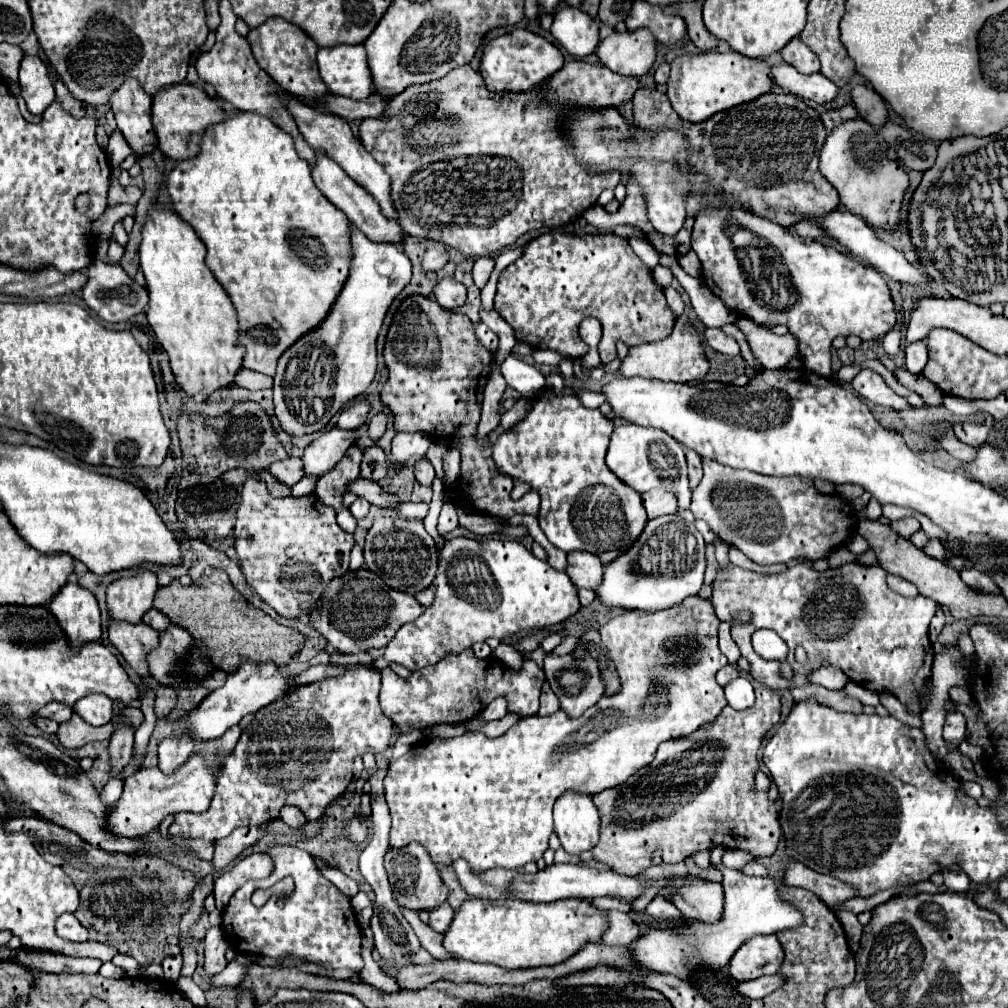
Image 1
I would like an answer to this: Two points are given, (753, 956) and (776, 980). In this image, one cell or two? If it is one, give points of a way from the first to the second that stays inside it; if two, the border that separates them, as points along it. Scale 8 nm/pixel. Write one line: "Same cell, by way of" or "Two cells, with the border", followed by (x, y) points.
Two cells, with the border (735, 982), (753, 980), (756, 978), (760, 978), (760, 976), (771, 976), (779, 973)

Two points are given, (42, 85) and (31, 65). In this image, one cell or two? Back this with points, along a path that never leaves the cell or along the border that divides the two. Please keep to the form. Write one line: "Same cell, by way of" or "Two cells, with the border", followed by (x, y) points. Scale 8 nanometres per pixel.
Same cell, by way of (39, 83)

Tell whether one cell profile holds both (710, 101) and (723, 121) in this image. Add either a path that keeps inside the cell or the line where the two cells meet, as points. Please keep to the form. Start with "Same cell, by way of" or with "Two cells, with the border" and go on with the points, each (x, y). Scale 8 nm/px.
Two cells, with the border (667, 94), (672, 108), (684, 120), (698, 123), (704, 122), (704, 120), (711, 118), (718, 112), (752, 102), (752, 100), (770, 93)

